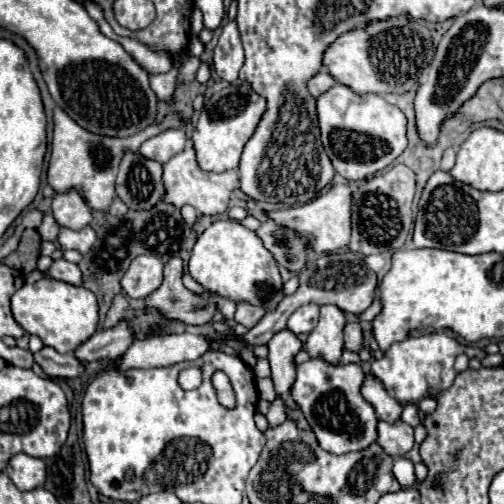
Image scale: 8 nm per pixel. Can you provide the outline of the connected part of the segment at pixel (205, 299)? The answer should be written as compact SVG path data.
M172 258L164 266L162 286L144 298L144 306L160 312L168 322L184 322L202 326L218 312L220 296L204 290L202 294L190 292L182 284L182 260Z

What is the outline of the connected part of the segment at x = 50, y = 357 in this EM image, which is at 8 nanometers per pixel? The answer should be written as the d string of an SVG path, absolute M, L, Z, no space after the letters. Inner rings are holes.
M44 346L34 354L36 364L52 378L78 378L84 372L84 364L76 360L76 356L70 354L60 354L54 348Z

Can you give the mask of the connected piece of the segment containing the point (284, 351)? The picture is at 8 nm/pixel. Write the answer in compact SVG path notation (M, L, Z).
M284 328L272 336L272 340L268 342L268 350L274 388L278 394L288 394L296 378L294 356L302 350L302 342L292 330Z

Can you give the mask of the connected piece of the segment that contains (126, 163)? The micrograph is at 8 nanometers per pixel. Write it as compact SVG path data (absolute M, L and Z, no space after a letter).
M126 152L116 180L116 194L124 204L130 210L150 210L162 200L164 192L162 164L138 152Z

